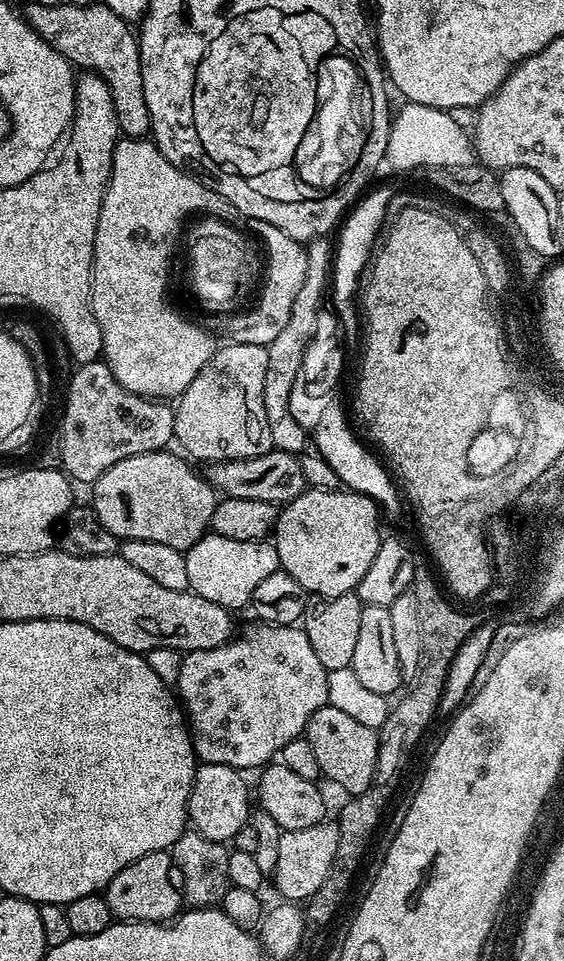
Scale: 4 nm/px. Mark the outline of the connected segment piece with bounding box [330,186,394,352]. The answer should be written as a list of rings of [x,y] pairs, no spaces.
[[[386,186],[374,188],[365,193],[343,219],[339,229],[340,236],[334,246],[333,265],[330,273],[330,298],[332,296],[335,304],[332,308],[339,318],[344,332],[344,348],[350,352],[354,348],[357,349],[360,344],[360,316],[355,302],[360,279],[363,270],[369,267],[370,254],[375,249],[374,242],[388,218],[389,202],[394,195],[393,189]]]

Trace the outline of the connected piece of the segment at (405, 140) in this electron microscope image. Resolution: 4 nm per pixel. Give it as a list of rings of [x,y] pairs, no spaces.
[[[401,103],[400,109],[395,109],[392,118],[390,138],[386,142],[386,154],[384,164],[392,167],[396,172],[412,172],[415,168],[427,170],[438,166],[466,166],[474,160],[474,140],[471,135],[464,133],[464,128],[455,120],[451,111],[434,106],[422,106],[421,104]]]

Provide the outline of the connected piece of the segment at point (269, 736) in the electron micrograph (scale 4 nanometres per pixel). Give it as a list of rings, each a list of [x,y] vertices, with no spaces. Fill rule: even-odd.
[[[252,622],[239,636],[240,633],[214,650],[183,653],[174,688],[186,713],[197,761],[241,770],[260,770],[273,758],[279,757],[286,742],[301,739],[312,715],[328,703],[329,672],[322,662],[318,662],[303,627]]]

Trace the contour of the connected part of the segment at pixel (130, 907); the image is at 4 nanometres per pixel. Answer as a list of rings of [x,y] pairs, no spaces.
[[[167,851],[151,852],[114,874],[106,889],[106,899],[113,917],[120,922],[158,924],[179,916],[182,892],[174,879],[171,855]]]

